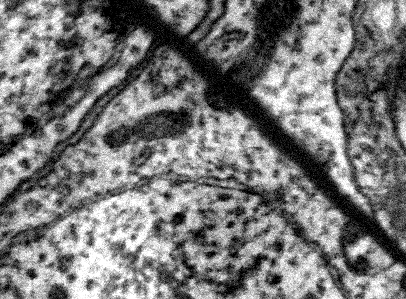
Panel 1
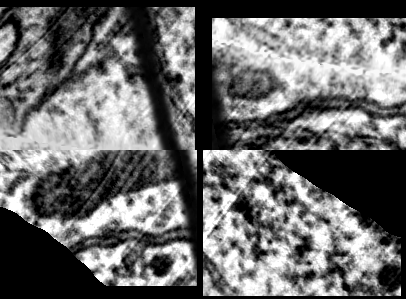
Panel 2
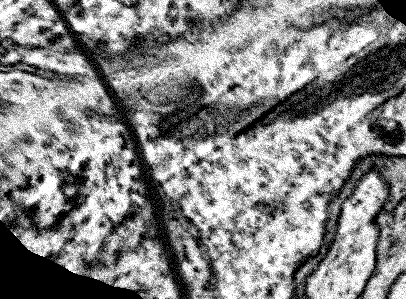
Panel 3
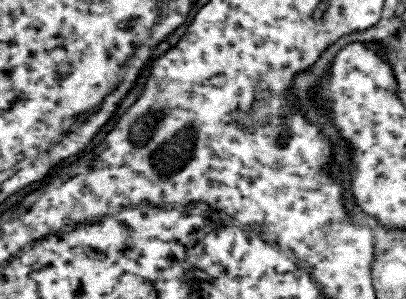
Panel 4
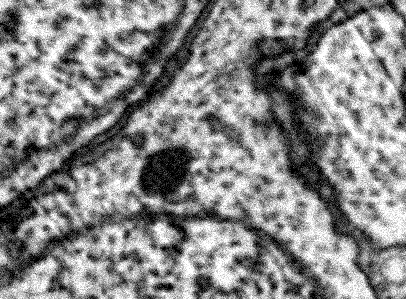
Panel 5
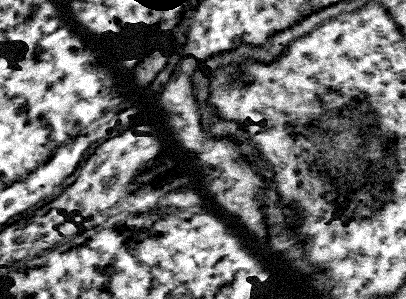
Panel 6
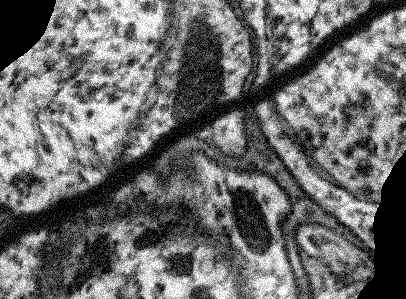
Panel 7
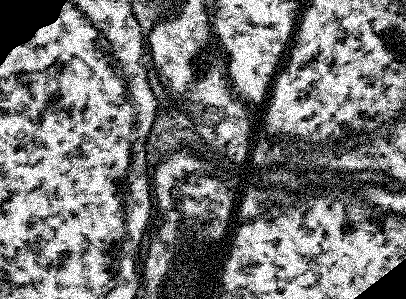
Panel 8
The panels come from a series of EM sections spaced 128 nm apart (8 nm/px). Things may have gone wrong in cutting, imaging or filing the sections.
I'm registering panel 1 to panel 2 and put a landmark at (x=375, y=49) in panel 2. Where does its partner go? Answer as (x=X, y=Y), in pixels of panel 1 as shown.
(x=55, y=240)

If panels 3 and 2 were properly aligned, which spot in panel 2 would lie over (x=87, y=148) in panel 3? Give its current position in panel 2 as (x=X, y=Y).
(x=319, y=286)

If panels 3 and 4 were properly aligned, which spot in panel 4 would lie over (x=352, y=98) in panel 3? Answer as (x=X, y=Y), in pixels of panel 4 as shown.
(x=299, y=18)

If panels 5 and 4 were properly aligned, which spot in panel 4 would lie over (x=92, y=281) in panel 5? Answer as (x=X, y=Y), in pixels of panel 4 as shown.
(x=87, y=278)

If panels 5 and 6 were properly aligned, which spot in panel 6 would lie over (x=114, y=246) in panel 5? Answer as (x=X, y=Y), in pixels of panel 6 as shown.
(x=130, y=231)

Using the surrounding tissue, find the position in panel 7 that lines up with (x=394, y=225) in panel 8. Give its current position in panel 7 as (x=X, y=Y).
(x=2, y=201)

